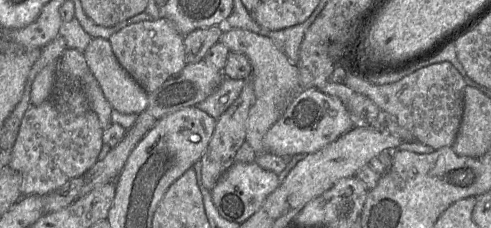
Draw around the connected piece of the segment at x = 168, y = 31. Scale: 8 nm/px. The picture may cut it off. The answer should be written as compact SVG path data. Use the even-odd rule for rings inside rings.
M164 18L131 23L108 40L120 65L147 93L155 91L187 64L184 36Z

